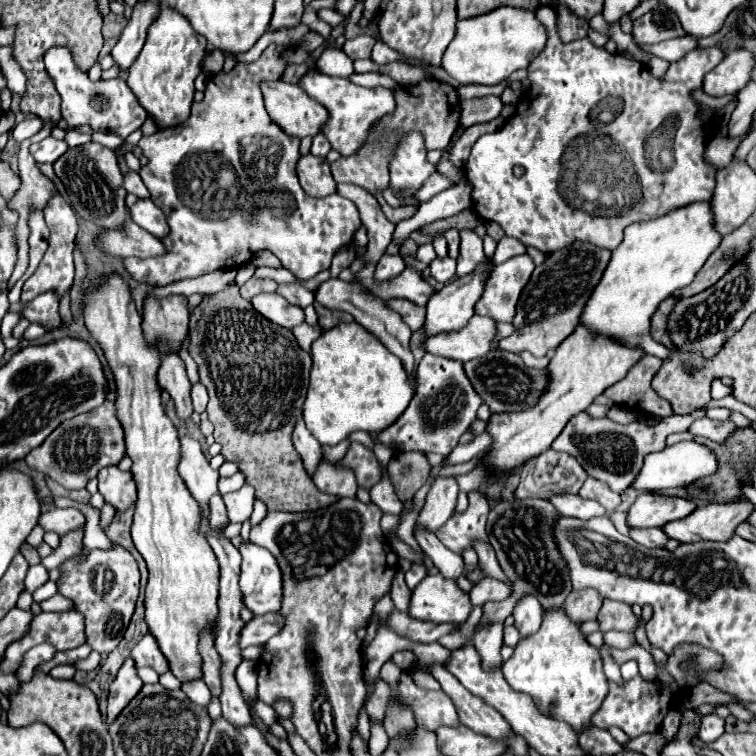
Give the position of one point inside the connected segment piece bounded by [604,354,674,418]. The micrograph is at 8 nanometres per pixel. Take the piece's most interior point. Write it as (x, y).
(634, 391)

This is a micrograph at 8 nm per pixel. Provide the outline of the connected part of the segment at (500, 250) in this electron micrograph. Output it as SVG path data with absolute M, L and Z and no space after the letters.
M504 236L498 243L495 253L492 257L493 265L499 265L512 256L524 254L526 247L515 238Z

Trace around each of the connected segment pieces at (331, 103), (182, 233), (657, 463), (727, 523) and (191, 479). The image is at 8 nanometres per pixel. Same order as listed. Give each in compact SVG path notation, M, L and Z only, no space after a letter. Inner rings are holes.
M310 70L302 76L300 86L304 88L304 92L314 98L316 102L320 102L322 106L328 108L330 112L330 120L324 126L324 136L330 140L332 148L342 152L342 156L350 156L354 154L360 144L364 142L368 128L380 120L380 116L392 112L394 108L394 96L388 88L362 88L362 86L354 86L350 80L346 78L332 78L328 74L322 74L318 70Z
M270 44L262 56L256 60L256 62L238 62L230 72L224 72L220 70L218 74L210 76L208 82L206 82L206 96L202 102L194 102L192 104L192 114L190 118L182 124L182 126L174 126L174 128L164 128L164 130L156 130L152 136L146 136L140 140L140 148L144 152L144 156L148 158L148 164L142 166L140 170L140 176L146 184L146 188L150 190L152 194L152 202L162 208L162 212L166 214L166 220L170 224L170 234L168 234L168 254L166 256L160 256L160 258L148 258L148 260L140 260L140 258L126 258L124 266L126 270L132 274L134 280L138 282L150 282L150 284L156 284L156 286L166 286L166 284L172 284L172 282L178 282L178 280L184 280L184 278L198 278L202 274L208 274L212 270L218 270L218 268L234 268L234 266L242 266L244 262L248 262L252 258L254 252L258 250L270 250L272 254L276 254L282 262L282 266L286 270L290 270L294 276L306 280L306 278L312 278L314 274L322 272L322 270L328 270L330 268L330 262L332 262L332 256L342 248L342 246L348 246L352 244L354 240L354 234L356 230L360 228L360 216L356 212L356 206L338 196L338 194L330 194L328 198L312 198L308 196L302 186L298 184L298 176L296 176L296 162L300 158L300 152L298 152L298 146L300 146L300 138L294 138L294 136L288 136L278 124L272 122L272 118L268 116L266 108L264 108L264 98L262 98L262 92L260 92L260 84L266 82L266 80L280 80L284 70L286 70L286 60L284 60L284 52L288 50L288 46L280 46L280 44ZM226 168L232 168L232 184L228 184L220 174L222 170Z
M694 440L678 442L674 446L666 446L664 450L648 454L644 458L644 466L642 466L640 474L632 482L632 488L640 490L640 492L662 492L666 488L678 488L678 486L690 484L692 480L698 480L700 476L710 476L712 472L716 472L716 468L718 468L716 456L706 446L700 446Z
M740 500L740 504L708 504L696 508L686 518L664 524L662 530L668 538L682 544L700 540L726 542L732 538L734 528L744 522L752 510L754 506L750 500Z
M180 438L182 442L182 458L180 458L180 476L186 482L190 494L200 506L200 524L198 532L208 536L210 532L210 510L208 500L218 492L218 472L214 472L208 464L208 458L202 454L200 444L192 438Z

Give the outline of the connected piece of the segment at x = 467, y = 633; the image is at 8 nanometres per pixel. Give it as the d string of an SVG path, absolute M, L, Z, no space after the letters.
M482 606L473 608L468 620L462 624L458 631L445 635L438 640L438 643L446 646L450 650L461 648L471 639L471 627L477 625L477 617L482 617Z

